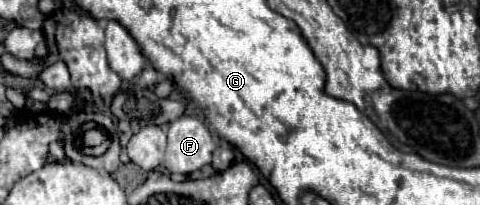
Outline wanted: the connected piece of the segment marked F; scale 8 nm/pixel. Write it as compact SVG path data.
M184 115L174 123L170 123L164 167L170 173L190 175L192 171L212 161L214 149L216 149L216 143L208 127L196 117Z

